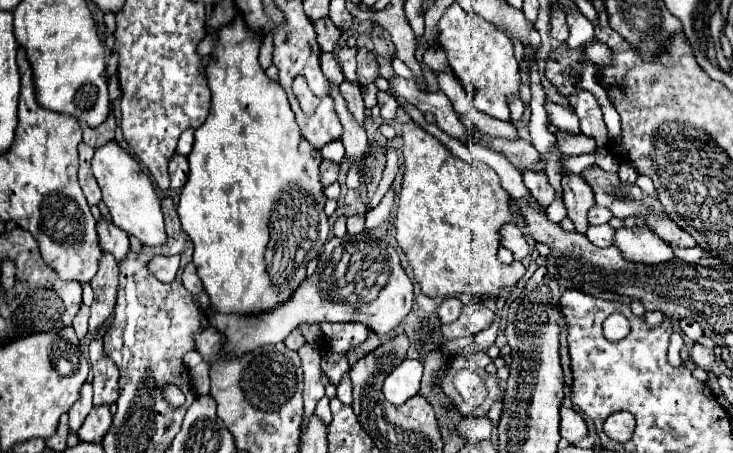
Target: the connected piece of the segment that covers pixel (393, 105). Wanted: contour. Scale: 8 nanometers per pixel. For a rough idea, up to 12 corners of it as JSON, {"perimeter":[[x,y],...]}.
{"perimeter":[[379,91],[377,101],[381,117],[395,119],[397,107],[395,97],[387,91]]}

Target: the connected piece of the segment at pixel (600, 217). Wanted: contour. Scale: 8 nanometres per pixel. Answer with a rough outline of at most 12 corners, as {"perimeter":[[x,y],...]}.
{"perimeter":[[591,207],[589,225],[609,223],[613,217],[605,207]]}

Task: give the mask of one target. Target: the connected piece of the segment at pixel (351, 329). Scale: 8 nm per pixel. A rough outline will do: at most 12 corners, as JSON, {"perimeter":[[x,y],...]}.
{"perimeter":[[319,323],[323,349],[341,355],[369,335],[363,323]]}

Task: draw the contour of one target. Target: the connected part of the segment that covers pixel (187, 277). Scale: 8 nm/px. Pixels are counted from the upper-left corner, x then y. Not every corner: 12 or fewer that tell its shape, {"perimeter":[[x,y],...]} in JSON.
{"perimeter":[[191,263],[183,271],[183,285],[193,295],[203,291],[201,279]]}

